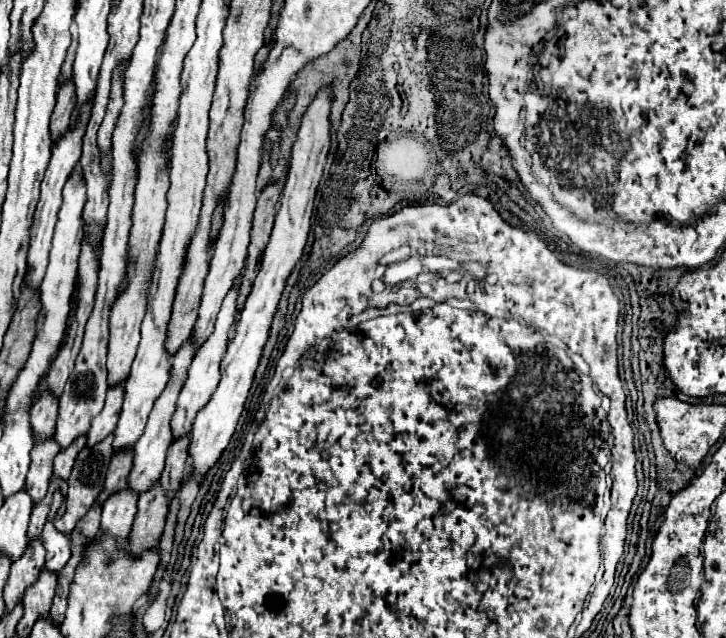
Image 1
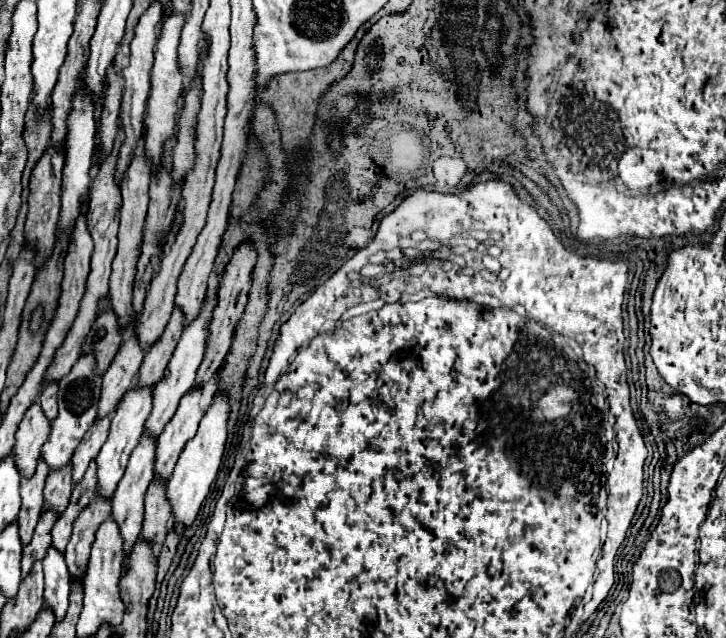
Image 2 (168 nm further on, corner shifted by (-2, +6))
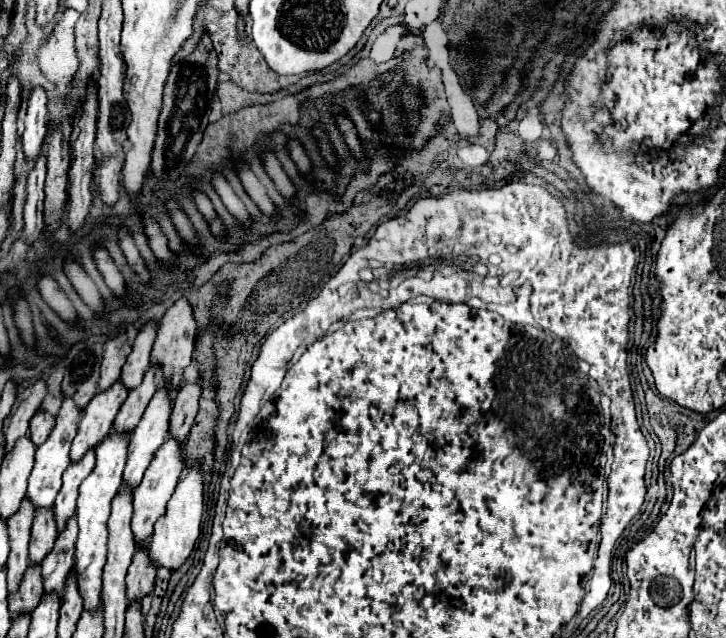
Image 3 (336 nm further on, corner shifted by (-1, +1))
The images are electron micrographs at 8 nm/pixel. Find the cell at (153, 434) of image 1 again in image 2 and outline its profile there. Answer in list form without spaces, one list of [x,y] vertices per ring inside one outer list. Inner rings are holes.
[[[144,433],[140,437],[138,447],[132,451],[126,473],[120,479],[118,489],[116,489],[116,493],[112,497],[112,515],[114,515],[116,523],[120,525],[126,555],[130,553],[132,545],[136,543],[136,537],[140,537],[140,525],[144,521],[144,497],[146,497],[150,481],[154,479],[154,467],[156,467],[156,437],[148,437],[148,433]]]

